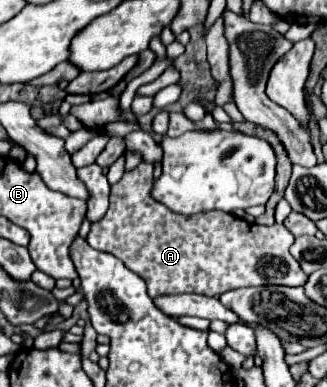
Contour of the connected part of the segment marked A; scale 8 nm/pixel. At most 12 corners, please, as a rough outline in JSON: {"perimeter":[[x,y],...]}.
{"perimeter":[[142,162],[88,244],[148,296],[304,286],[282,226],[156,202]]}

